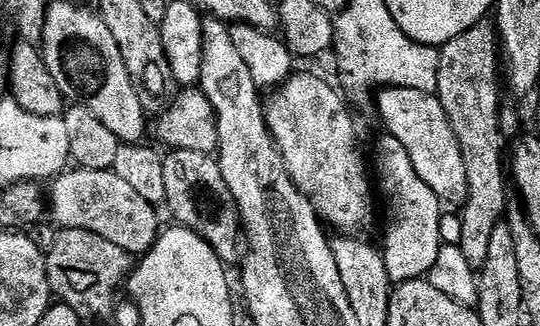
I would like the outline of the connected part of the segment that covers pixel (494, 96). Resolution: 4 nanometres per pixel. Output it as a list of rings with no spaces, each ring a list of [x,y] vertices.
[[[489,19],[482,20],[476,26],[472,26],[472,30],[464,30],[464,34],[460,34],[460,38],[452,38],[452,42],[441,45],[438,57],[440,58],[440,70],[438,71],[438,101],[444,106],[444,112],[448,114],[448,120],[452,122],[452,130],[456,134],[456,142],[460,142],[460,154],[464,158],[464,170],[468,174],[468,194],[466,195],[466,203],[461,205],[460,215],[462,218],[462,243],[460,245],[464,258],[468,258],[468,262],[475,270],[481,269],[484,258],[488,258],[488,246],[492,238],[492,230],[496,230],[496,226],[506,215],[506,205],[508,197],[506,197],[506,184],[508,188],[508,168],[504,163],[504,152],[502,156],[502,143],[504,137],[502,127],[500,126],[500,112],[504,104],[498,101],[498,84],[500,88],[500,37],[496,31],[495,25]]]

